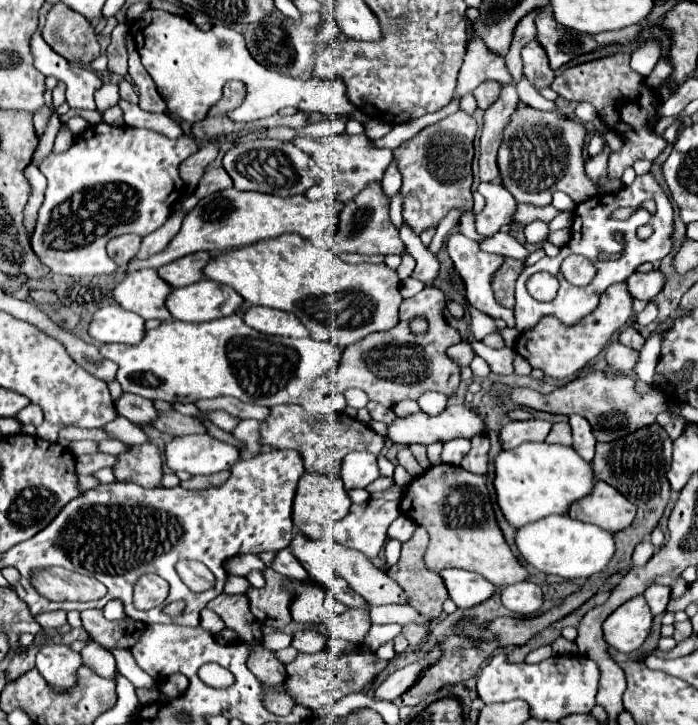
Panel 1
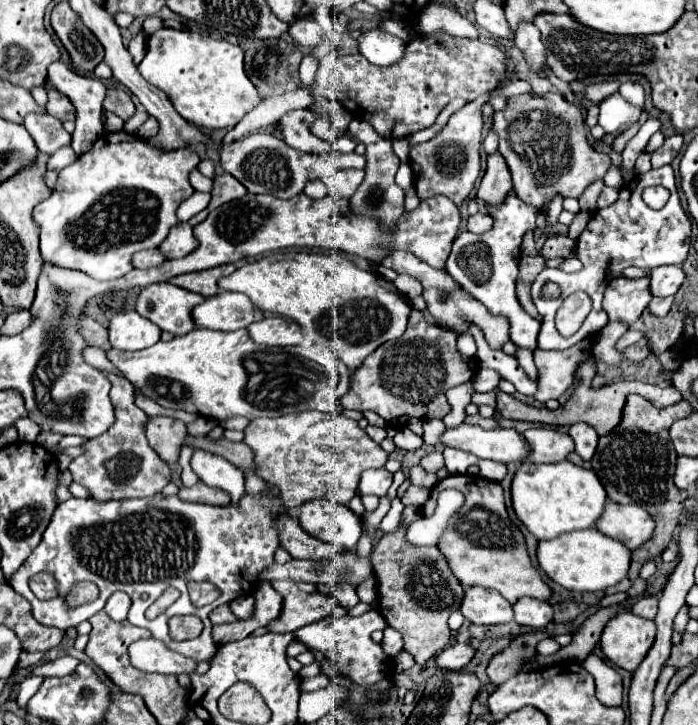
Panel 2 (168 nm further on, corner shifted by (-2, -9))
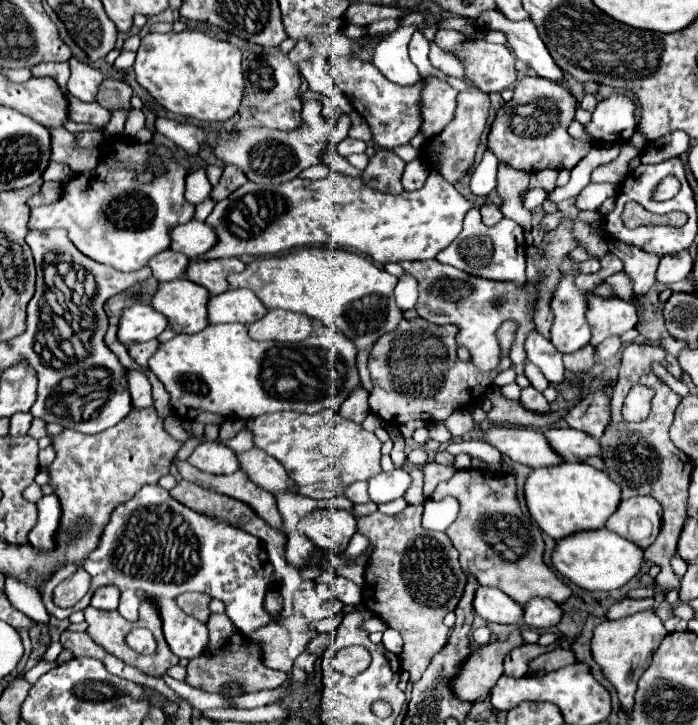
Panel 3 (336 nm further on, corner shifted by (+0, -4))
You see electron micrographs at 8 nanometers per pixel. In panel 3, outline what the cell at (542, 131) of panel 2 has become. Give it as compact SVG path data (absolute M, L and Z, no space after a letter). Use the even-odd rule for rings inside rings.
M537 76L519 80L513 98L497 110L487 150L495 154L499 162L525 172L537 172L543 168L575 168L575 164L591 150L589 142L575 140L567 134L567 126L575 118L575 102L575 96L555 82Z

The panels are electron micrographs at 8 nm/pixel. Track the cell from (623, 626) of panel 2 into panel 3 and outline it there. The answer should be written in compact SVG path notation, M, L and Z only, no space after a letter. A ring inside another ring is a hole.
M653 610L635 612L617 622L603 620L593 630L593 638L591 638L593 660L601 666L603 676L617 688L621 706L631 708L631 700L637 690L637 682L639 682L641 674L647 670L647 666L651 664L651 656L665 636L667 636L667 630L665 630L661 618Z

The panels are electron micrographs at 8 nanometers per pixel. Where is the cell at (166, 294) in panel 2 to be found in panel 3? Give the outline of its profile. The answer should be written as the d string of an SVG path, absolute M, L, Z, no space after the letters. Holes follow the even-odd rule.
M179 278L167 284L159 284L159 292L153 296L151 306L157 308L157 312L165 314L169 318L169 326L177 334L197 334L201 332L209 320L207 320L207 302L209 302L209 292L205 286L199 286L187 278Z

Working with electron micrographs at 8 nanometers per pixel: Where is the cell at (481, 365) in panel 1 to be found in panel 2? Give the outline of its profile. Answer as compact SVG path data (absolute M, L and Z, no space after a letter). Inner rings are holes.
M477 369L471 383L473 383L473 389L483 393L483 391L495 391L497 389L497 383L499 383L501 375L497 371L491 371L491 369Z

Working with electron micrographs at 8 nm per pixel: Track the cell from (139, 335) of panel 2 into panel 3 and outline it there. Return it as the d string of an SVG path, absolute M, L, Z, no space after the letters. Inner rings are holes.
M135 304L123 310L117 336L123 344L131 346L137 342L147 342L157 338L167 328L167 324L169 320L163 314L159 314L153 306Z

